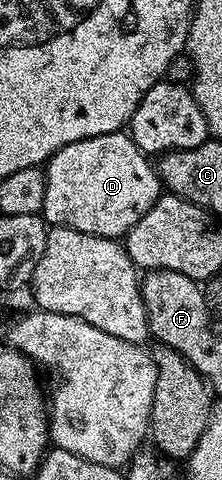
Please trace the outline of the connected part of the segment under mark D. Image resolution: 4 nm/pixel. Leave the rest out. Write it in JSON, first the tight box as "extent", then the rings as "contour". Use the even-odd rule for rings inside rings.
{"extent":[40,131,163,237],"contour":[[[125,131],[100,134],[64,146],[44,165],[46,185],[40,213],[42,219],[47,225],[56,228],[75,228],[93,236],[125,237],[130,228],[136,226],[136,222],[140,222],[144,214],[148,214],[148,210],[158,201],[163,191],[155,165],[146,160],[149,160],[147,153],[139,150]]]}

